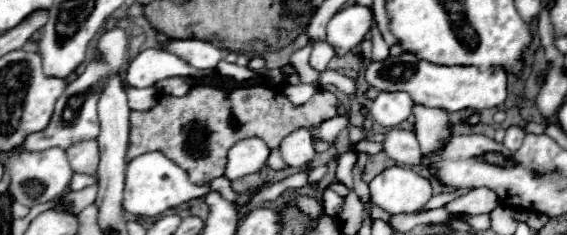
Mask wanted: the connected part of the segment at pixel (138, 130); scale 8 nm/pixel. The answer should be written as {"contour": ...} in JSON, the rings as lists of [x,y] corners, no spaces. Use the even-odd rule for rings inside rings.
{"contour":[[[194,85],[186,95],[160,95],[158,103],[148,111],[132,111],[130,113],[130,147],[128,147],[128,161],[136,155],[160,151],[178,167],[182,167],[194,185],[206,185],[216,177],[222,177],[226,171],[226,153],[230,145],[240,141],[238,129],[232,129],[232,109],[230,101],[224,91],[208,85]]]}

